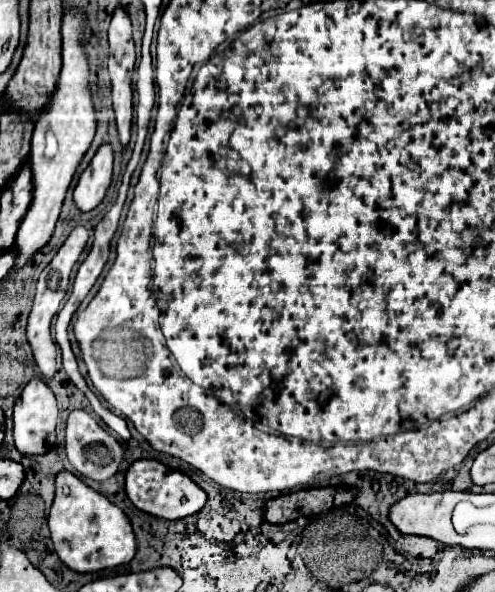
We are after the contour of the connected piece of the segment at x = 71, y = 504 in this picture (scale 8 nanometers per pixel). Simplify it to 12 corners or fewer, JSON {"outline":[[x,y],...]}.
{"outline":[[68,470],[48,526],[74,572],[136,556],[128,516]]}

